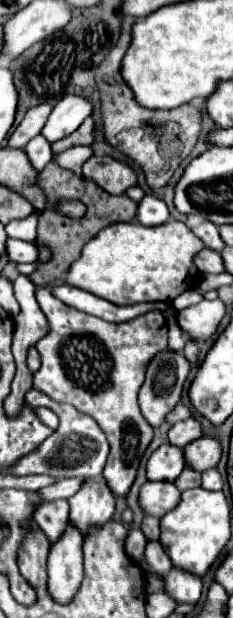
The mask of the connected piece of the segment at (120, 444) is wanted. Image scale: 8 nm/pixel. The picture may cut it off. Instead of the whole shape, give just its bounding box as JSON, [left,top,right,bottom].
[33,286,167,498]

